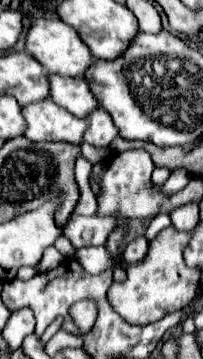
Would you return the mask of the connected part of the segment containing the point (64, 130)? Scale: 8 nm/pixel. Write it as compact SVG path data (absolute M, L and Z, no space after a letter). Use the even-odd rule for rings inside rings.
M51 98L37 102L35 106L23 106L25 118L23 136L32 142L63 141L81 144L87 122L73 116L65 108L59 108Z

